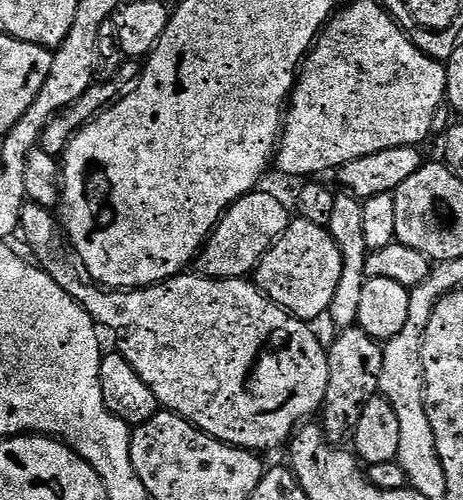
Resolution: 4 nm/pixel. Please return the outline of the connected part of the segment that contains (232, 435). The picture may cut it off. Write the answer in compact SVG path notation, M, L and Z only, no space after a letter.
M27 200L20 208L20 220L18 221L20 238L23 238L30 245L31 252L38 257L36 259L37 265L45 270L47 276L56 280L56 284L60 284L60 288L64 288L64 292L68 292L68 296L72 296L83 310L87 310L91 318L97 320L103 327L106 325L114 333L114 342L118 345L115 346L117 353L122 354L124 360L128 360L128 364L132 364L132 368L136 368L136 376L140 376L140 380L144 380L144 384L148 384L148 388L152 388L159 407L165 408L171 414L179 414L182 418L187 418L192 425L216 440L227 442L229 446L238 446L242 450L255 452L274 450L281 442L282 445L289 443L300 423L309 419L306 418L309 414L317 415L321 411L322 403L326 401L326 393L328 392L327 347L318 343L317 336L310 331L311 327L307 323L303 322L301 318L289 314L284 308L277 306L267 294L263 294L258 289L253 281L246 278L208 278L197 272L183 272L178 277L170 278L166 282L156 282L153 286L143 286L136 290L103 288L87 281L77 261L71 260L69 262L62 255L63 239L60 237L60 222L55 215L53 218L50 214L53 214L51 207L41 206Z

